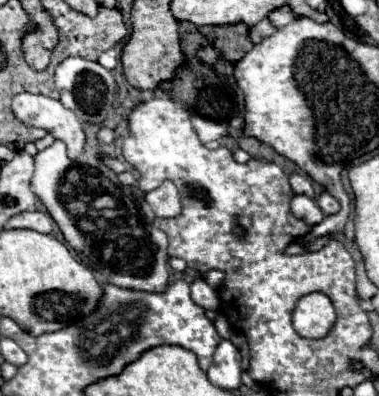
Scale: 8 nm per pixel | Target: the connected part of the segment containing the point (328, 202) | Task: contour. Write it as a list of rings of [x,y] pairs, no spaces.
[[[322,192],[322,196],[318,198],[318,206],[320,206],[320,210],[322,210],[326,216],[328,216],[328,214],[336,214],[338,208],[340,208],[338,200],[336,200],[332,194],[328,194],[328,192]]]

